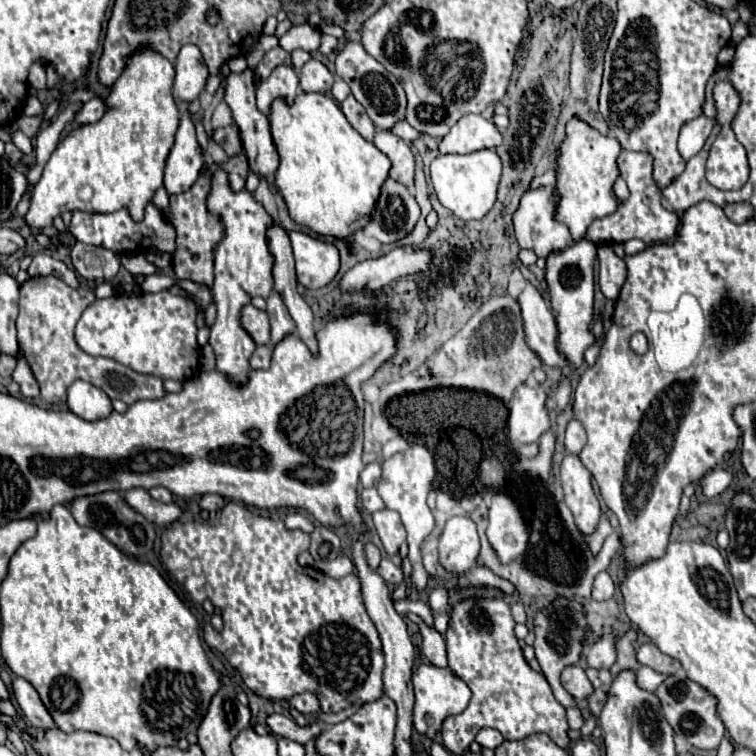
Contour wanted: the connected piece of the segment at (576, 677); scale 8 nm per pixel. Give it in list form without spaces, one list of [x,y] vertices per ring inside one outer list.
[[[572,664],[572,666],[564,668],[564,672],[562,672],[562,686],[576,700],[584,700],[592,692],[592,684],[590,684],[586,672],[578,664]]]

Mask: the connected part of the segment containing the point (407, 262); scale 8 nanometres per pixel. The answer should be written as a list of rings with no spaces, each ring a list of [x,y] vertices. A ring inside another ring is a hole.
[[[396,246],[380,258],[356,264],[352,270],[344,274],[340,286],[344,292],[358,288],[378,290],[406,274],[428,272],[430,264],[432,264],[432,248]]]

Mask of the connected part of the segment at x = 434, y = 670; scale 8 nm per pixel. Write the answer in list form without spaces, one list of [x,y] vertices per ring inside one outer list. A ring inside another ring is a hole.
[[[420,664],[412,676],[412,682],[414,682],[414,694],[416,694],[414,728],[428,738],[434,738],[440,732],[442,722],[448,716],[460,714],[470,702],[470,688],[464,684],[464,680],[460,680],[458,676],[452,676],[452,670],[448,666],[438,668],[434,664]]]

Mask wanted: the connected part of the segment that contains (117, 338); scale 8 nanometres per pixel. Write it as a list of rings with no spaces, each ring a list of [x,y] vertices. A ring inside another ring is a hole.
[[[168,290],[156,294],[114,294],[104,300],[96,300],[86,308],[82,318],[76,324],[76,342],[78,346],[92,356],[114,358],[116,362],[132,368],[140,374],[152,374],[162,380],[178,380],[184,382],[192,378],[200,368],[200,346],[196,342],[196,306],[190,298],[170,294]]]

